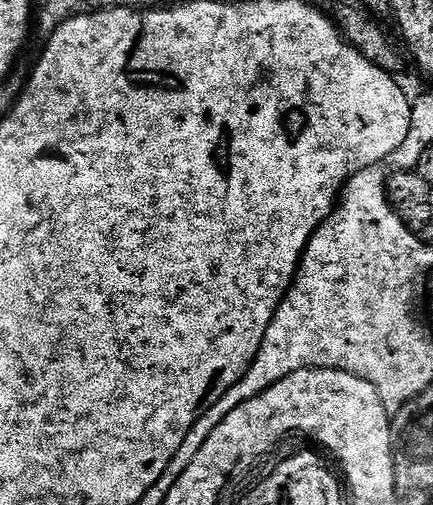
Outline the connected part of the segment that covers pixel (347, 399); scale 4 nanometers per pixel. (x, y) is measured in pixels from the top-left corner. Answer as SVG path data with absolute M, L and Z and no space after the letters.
M303 369L286 375L274 387L262 395L234 407L230 415L218 427L214 435L202 443L202 451L194 455L190 467L182 471L184 481L200 481L204 489L208 485L228 485L228 477L236 477L280 433L287 429L308 429L316 433L320 441L332 445L334 457L344 457L348 465L350 481L358 477L374 477L374 485L396 485L396 472L392 458L392 422L384 400L366 379L341 369Z

